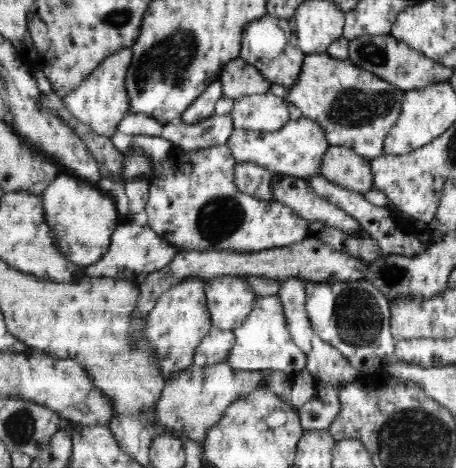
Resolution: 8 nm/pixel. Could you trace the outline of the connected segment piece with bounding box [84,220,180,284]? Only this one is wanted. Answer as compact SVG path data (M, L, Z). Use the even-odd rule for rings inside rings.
M122 220L112 233L108 252L96 264L86 267L84 273L88 279L105 277L139 284L152 272L168 266L178 252L178 248L160 238L148 224L138 226L129 220Z

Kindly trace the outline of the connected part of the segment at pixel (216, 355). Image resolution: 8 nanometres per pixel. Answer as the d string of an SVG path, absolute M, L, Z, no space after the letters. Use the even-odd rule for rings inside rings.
M212 327L194 352L194 364L202 367L225 362L234 344L235 335L232 331Z

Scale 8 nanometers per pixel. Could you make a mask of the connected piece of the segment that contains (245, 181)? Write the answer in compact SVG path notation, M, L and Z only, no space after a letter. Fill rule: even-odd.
M236 162L234 178L240 192L245 192L258 200L272 202L272 188L276 174L252 162Z

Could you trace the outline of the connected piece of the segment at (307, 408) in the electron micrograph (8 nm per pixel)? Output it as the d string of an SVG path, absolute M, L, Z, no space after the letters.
M316 384L316 394L299 410L300 424L306 430L329 430L341 410L341 401L335 388Z

